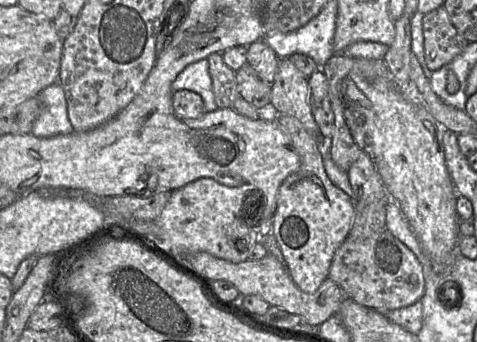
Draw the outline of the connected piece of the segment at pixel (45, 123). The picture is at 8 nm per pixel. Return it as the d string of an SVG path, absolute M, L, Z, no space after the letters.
M59 82L44 88L37 97L42 109L33 124L32 135L49 138L75 132L68 118L65 93Z

